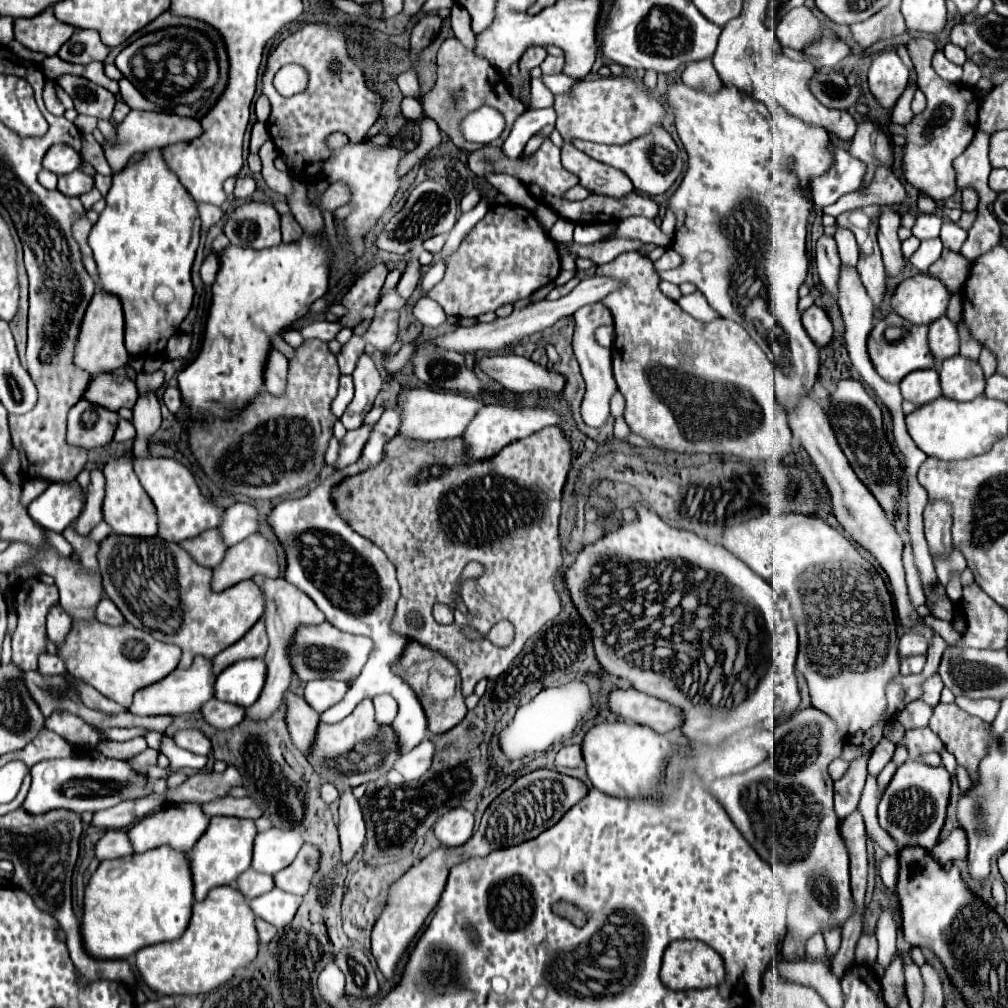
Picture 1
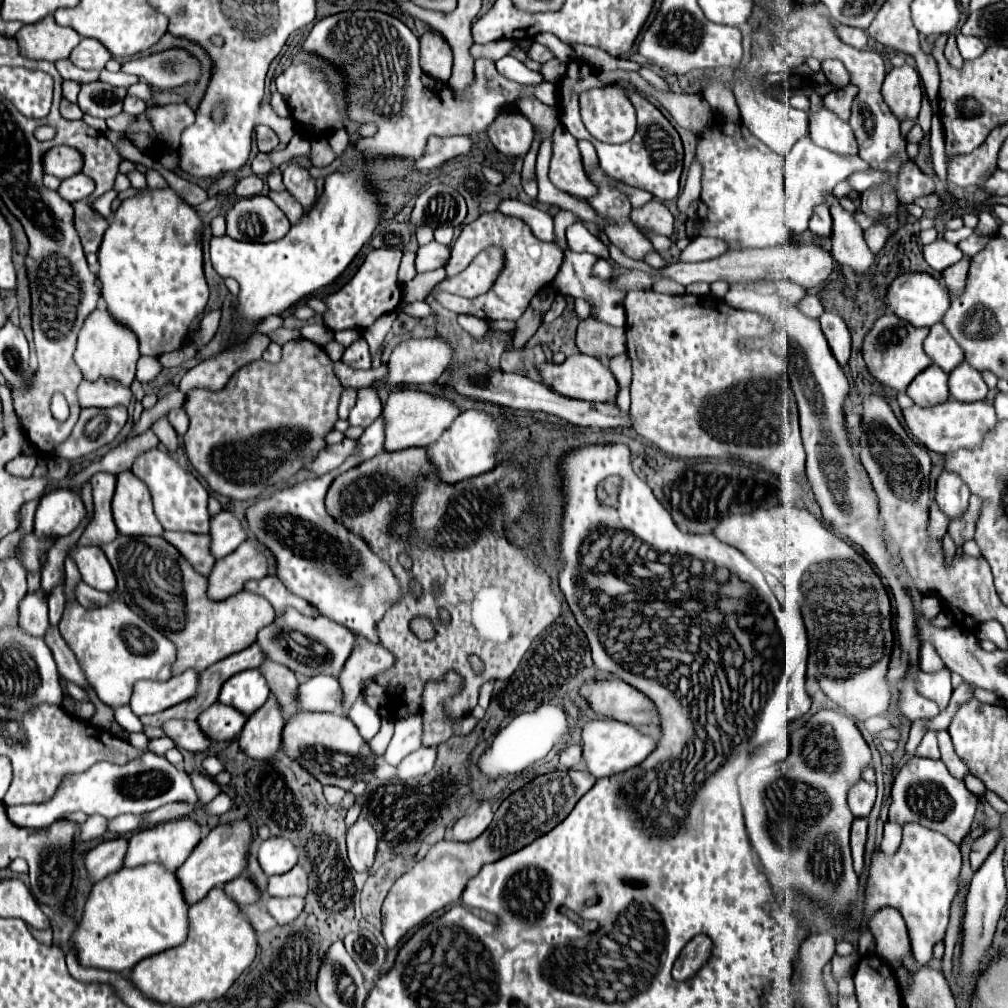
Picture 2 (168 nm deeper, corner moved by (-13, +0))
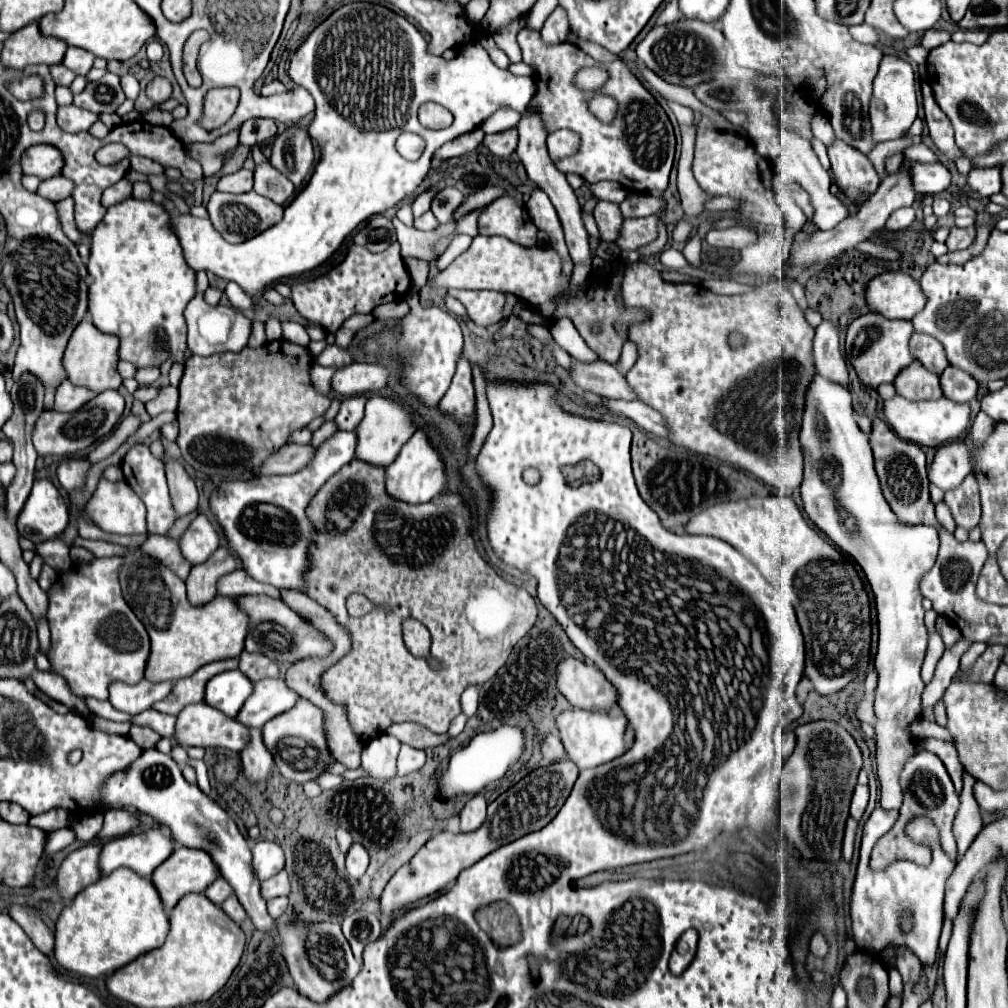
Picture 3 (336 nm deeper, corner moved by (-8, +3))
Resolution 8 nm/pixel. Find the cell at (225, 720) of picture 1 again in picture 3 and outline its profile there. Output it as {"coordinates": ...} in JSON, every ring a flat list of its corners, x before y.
{"coordinates":[[194,703,180,711,174,739,182,747,224,747,240,753,248,745,248,729,206,703]]}

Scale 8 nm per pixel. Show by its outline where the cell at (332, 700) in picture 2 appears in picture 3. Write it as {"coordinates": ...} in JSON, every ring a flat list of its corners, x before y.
{"coordinates":[[262,679,254,683,252,695,246,699,236,721,244,727,262,727,272,717,288,711,298,695,286,687,284,679]]}

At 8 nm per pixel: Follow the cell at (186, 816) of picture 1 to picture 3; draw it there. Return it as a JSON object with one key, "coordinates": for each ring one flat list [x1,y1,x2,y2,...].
{"coordinates":[[152,827,148,831,140,831,140,833,128,833,124,837,116,837,108,843,102,845,102,853,98,859,98,867,102,875,112,873,118,867,128,867,132,871,136,871,136,875,140,877,150,877,152,871,164,863,168,857,172,855,172,837,168,833,168,829,164,827]]}

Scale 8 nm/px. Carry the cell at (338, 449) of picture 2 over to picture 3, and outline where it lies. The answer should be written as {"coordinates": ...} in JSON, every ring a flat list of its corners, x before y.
{"coordinates":[[284,445,276,455,270,455,264,461,264,467,260,471,254,471,256,475,286,475,296,473,308,463,314,455,314,447,310,445]]}

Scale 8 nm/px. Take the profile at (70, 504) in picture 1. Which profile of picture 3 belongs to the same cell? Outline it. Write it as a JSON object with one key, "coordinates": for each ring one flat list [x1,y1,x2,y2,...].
{"coordinates":[[36,479,30,497,16,519,22,537,40,543,60,535,68,525,68,505,48,479]]}

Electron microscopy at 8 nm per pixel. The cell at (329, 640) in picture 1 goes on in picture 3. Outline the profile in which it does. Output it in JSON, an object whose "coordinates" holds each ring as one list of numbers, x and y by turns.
{"coordinates":[[240,595,236,597,236,603,240,611,248,615,248,633,244,641,246,651,262,653,280,663,294,663,302,657,312,657,312,655,324,657,332,651,332,643,306,619,302,619,288,605,284,605,280,599,268,595]]}

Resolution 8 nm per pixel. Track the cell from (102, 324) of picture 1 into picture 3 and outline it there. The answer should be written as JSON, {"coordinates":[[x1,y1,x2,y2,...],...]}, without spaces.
{"coordinates":[[90,319,80,321,68,341,68,347,66,347,64,359,62,359,68,381,72,381,80,387,86,387,94,393,102,393,106,389,118,389,122,385,122,377,116,371,118,345,120,345,120,341,114,335,106,335,106,333,98,331]]}

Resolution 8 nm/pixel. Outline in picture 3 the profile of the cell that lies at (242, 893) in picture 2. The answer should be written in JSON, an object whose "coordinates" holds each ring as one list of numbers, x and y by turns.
{"coordinates":[[218,877,212,885,208,885,208,889,204,891,204,895,206,895,214,905,220,905,228,895,232,895,232,887,228,885,228,881,224,881,222,877]]}

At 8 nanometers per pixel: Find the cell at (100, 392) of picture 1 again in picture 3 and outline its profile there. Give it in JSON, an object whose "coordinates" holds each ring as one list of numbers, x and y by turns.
{"coordinates":[[62,381,60,387,56,389,56,397,54,397,54,405,52,411,76,411,78,407,82,407,88,399,92,399,96,393,84,389,84,387,76,387,70,381]]}

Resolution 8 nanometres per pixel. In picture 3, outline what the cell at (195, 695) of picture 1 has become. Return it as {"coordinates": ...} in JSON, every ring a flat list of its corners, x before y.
{"coordinates":[[140,681,136,685,126,685,126,683,112,683,108,687,110,697,108,701,112,703,114,709,136,715,144,709,150,709,156,701,164,699,172,689,170,681,164,683,150,683,150,681]]}

